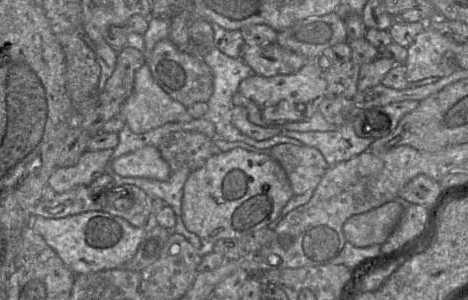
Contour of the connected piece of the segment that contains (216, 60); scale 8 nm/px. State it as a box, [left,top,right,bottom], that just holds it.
[202,46,302,149]

